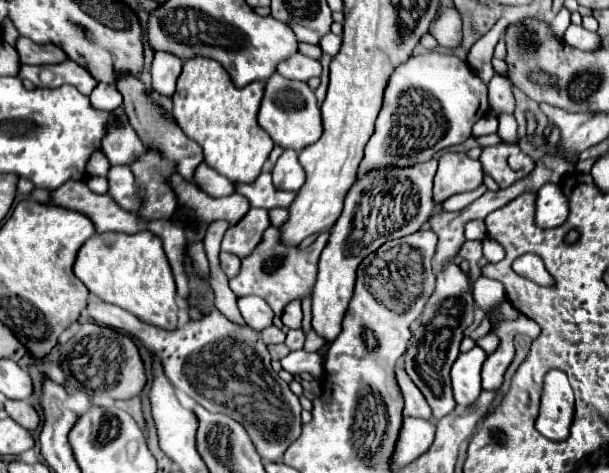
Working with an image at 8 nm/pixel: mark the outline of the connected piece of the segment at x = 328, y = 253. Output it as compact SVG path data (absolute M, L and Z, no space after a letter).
M430 159L428 163L410 169L386 169L382 173L368 173L346 195L344 211L332 227L330 241L320 255L318 281L312 289L312 329L326 341L334 341L340 333L342 317L352 299L360 261L376 251L382 243L418 231L430 213L440 211L432 201L432 179L436 165L438 161Z

